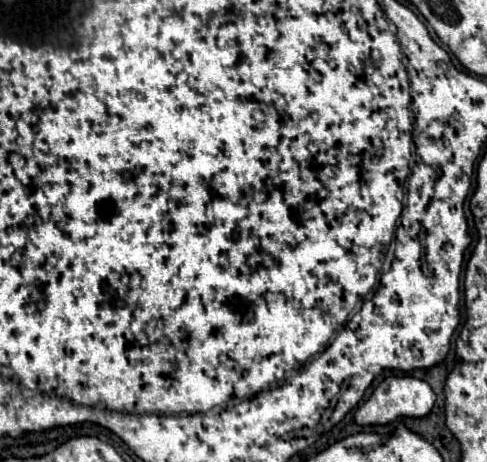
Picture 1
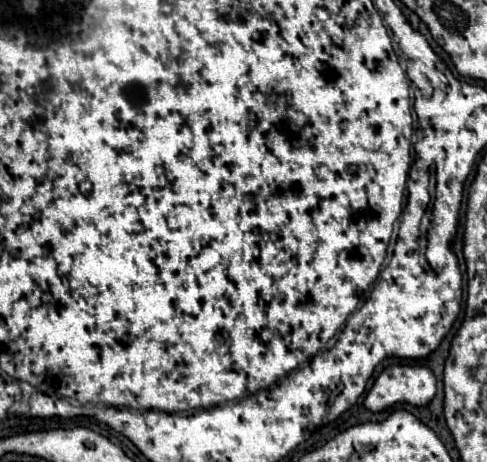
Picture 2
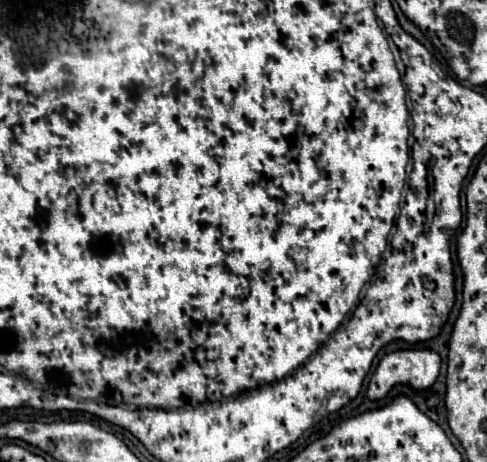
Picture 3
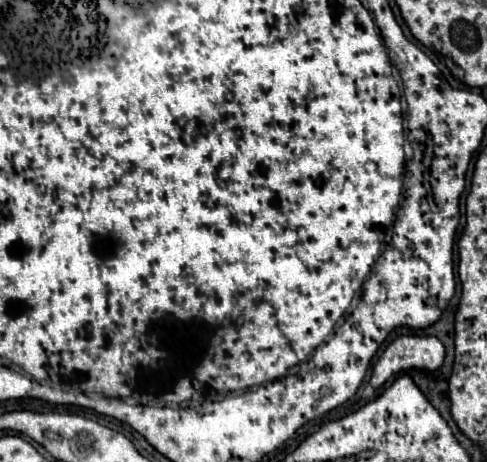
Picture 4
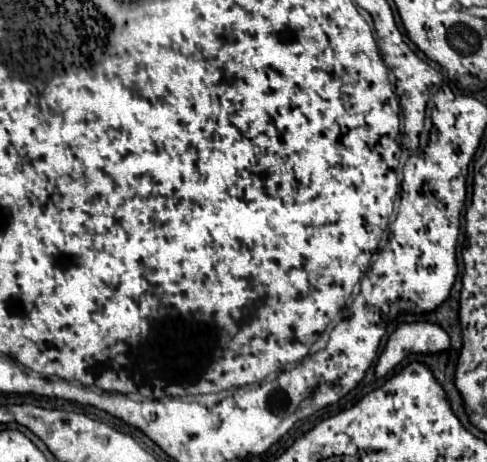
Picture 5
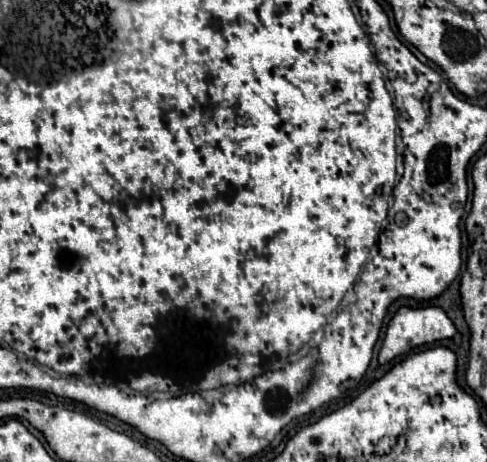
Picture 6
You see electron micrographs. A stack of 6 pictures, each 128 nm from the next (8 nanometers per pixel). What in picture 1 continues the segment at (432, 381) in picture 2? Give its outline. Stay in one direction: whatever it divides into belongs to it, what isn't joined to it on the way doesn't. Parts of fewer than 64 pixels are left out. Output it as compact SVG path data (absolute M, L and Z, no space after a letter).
M388 376L378 384L372 396L356 410L354 422L358 426L376 426L376 424L384 426L384 424L396 422L398 418L424 418L432 410L434 400L436 400L436 394L424 380L412 378L412 376Z

